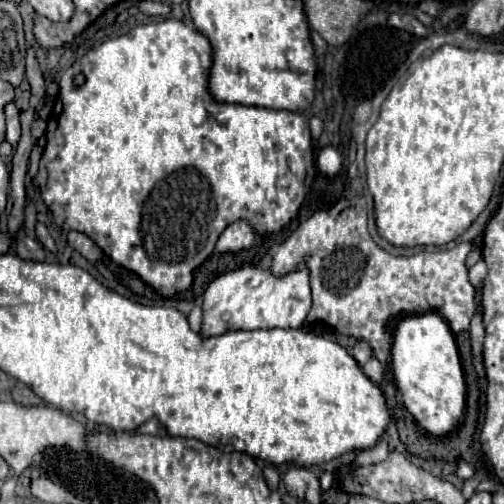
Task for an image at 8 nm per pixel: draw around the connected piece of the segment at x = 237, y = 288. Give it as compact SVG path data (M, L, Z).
M306 263L278 277L270 269L244 265L218 275L204 291L202 337L222 335L236 329L300 329L312 307L310 273Z

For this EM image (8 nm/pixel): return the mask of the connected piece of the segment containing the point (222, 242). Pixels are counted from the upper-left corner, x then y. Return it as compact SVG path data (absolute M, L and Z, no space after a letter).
M236 221L232 225L228 225L224 229L224 233L220 235L218 243L216 243L216 251L224 253L224 251L242 251L248 249L256 243L260 235L256 233L256 229L248 223L248 221Z

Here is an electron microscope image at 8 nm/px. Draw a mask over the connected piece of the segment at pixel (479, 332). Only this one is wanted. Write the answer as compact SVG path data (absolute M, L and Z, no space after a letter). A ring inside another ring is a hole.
M476 313L470 323L470 341L472 341L472 355L474 359L482 359L482 341L484 341L484 323L482 315Z

